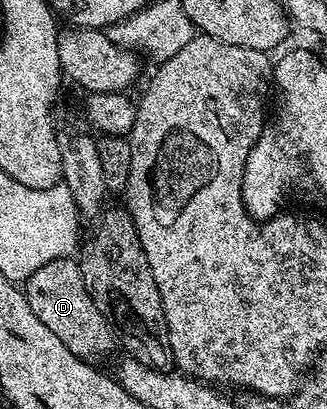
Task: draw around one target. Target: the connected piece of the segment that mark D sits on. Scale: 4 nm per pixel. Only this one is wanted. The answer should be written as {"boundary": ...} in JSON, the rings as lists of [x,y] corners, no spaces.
{"boundary":[[[62,257],[48,262],[24,281],[24,291],[32,306],[32,314],[72,350],[72,354],[83,360],[93,361],[101,352],[110,352],[116,348],[116,333],[111,321],[92,302],[90,292],[84,286],[82,270],[77,259]]]}

